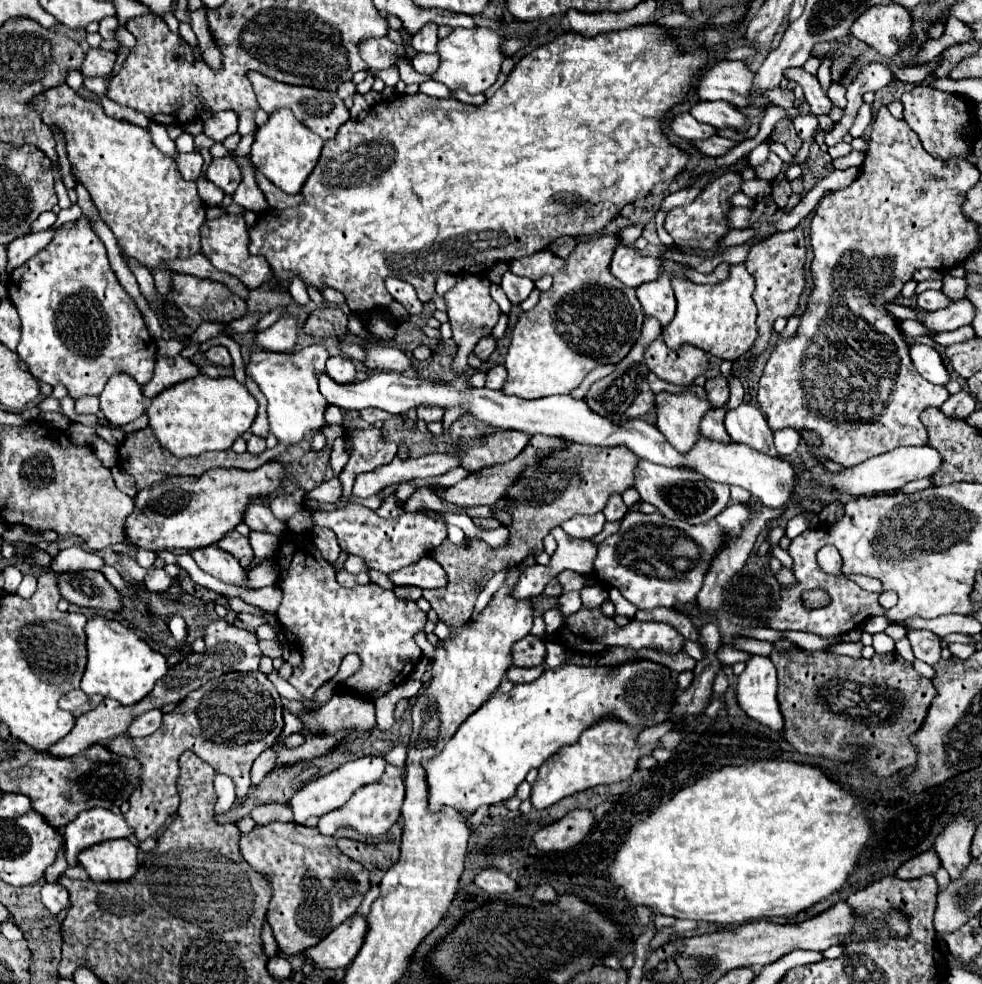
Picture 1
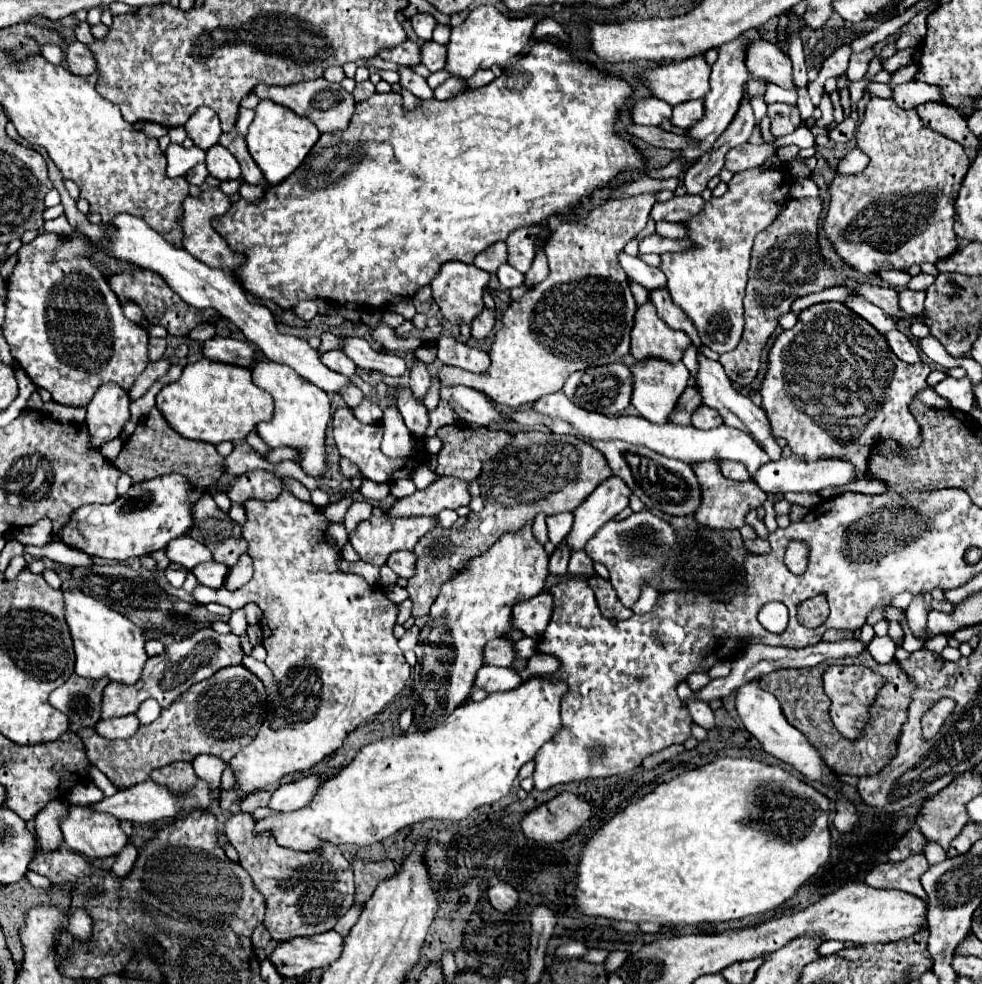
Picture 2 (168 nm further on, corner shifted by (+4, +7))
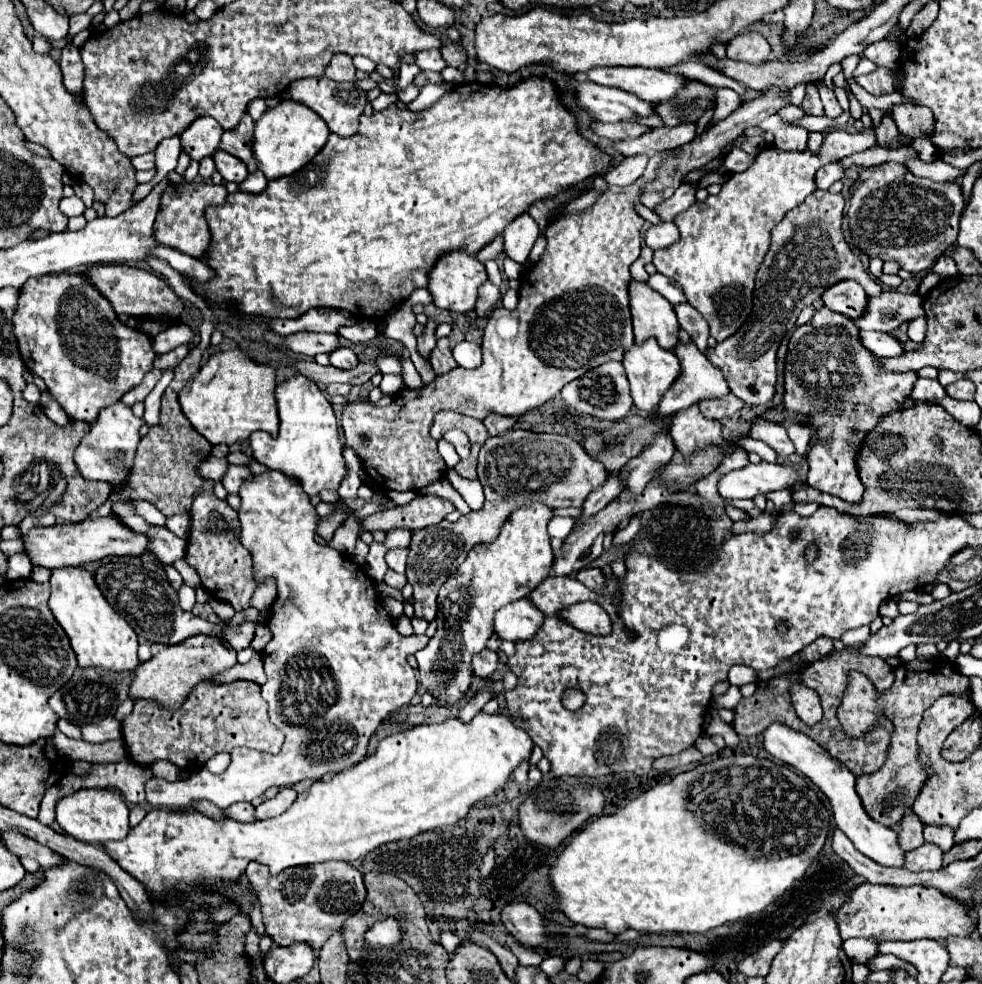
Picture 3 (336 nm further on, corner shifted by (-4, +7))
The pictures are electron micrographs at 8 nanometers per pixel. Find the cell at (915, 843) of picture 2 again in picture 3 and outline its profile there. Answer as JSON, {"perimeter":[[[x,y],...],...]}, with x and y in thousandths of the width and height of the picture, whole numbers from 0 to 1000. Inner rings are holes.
{"perimeter":[[[924,826],[918,832],[918,845],[915,845],[915,859],[920,865],[930,865],[940,859],[940,836],[932,826]]]}

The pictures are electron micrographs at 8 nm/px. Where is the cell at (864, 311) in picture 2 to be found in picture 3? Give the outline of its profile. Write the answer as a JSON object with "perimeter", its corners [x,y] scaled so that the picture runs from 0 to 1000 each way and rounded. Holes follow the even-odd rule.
{"perimeter":[[[856,286],[838,298],[838,308],[858,320],[877,322],[877,318],[881,318],[885,302],[871,286]]]}

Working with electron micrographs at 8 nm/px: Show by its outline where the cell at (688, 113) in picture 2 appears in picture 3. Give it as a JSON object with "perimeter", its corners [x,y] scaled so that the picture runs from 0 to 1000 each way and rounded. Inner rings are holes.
{"perimeter":[[[693,125],[687,129],[669,129],[663,131],[661,135],[657,135],[651,141],[636,141],[636,143],[628,143],[626,149],[636,158],[649,158],[649,155],[667,155],[673,151],[685,151],[691,147],[698,147],[702,143],[706,143],[710,137],[710,125]]]}

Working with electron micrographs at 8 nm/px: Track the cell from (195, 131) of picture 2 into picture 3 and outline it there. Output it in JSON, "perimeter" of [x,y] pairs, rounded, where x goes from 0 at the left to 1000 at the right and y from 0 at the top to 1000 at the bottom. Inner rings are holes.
{"perimeter":[[[217,119],[199,121],[188,135],[184,135],[184,149],[195,158],[195,162],[205,164],[221,153],[227,131],[217,123]]]}

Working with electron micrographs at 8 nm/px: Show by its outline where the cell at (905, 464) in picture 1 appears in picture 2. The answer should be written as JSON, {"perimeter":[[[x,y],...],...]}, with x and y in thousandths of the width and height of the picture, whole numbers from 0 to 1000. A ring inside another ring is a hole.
{"perimeter":[[[803,464],[803,466],[793,466],[793,468],[781,468],[771,477],[771,481],[765,485],[779,501],[789,503],[789,501],[803,501],[803,499],[826,499],[832,501],[840,495],[852,495],[852,493],[863,493],[871,489],[869,485],[869,473],[865,468],[856,466],[840,466],[840,468],[830,468],[830,471],[820,471],[816,466]]]}

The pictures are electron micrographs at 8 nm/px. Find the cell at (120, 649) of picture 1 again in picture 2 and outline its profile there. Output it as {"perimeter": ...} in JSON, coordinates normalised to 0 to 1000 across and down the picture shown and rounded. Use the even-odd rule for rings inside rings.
{"perimeter":[[[80,599],[64,601],[66,613],[66,631],[76,660],[76,684],[89,690],[111,688],[113,692],[137,694],[144,688],[144,680],[152,670],[148,666],[148,647],[146,641],[127,629],[123,623],[111,619],[107,613],[82,603]]]}

